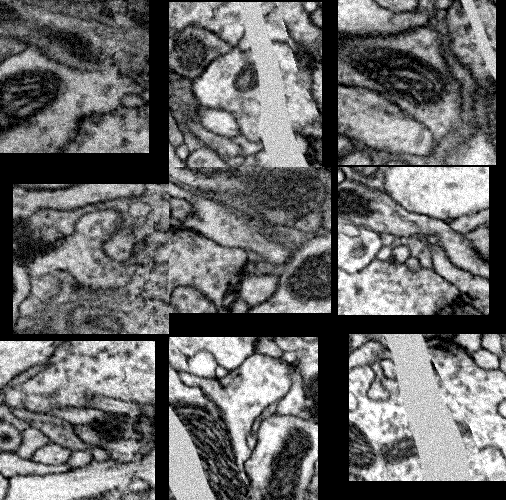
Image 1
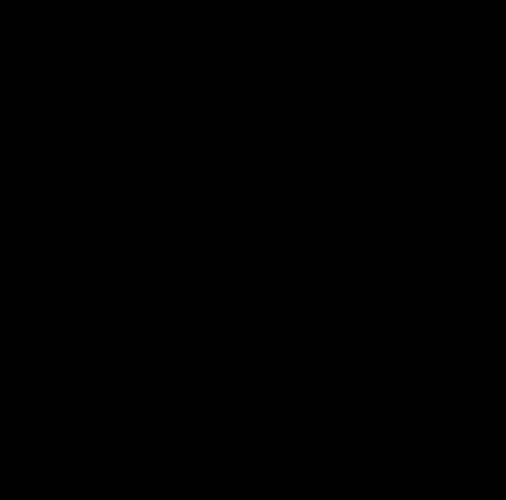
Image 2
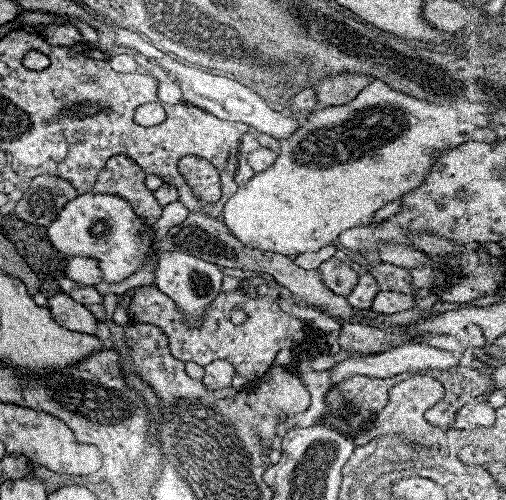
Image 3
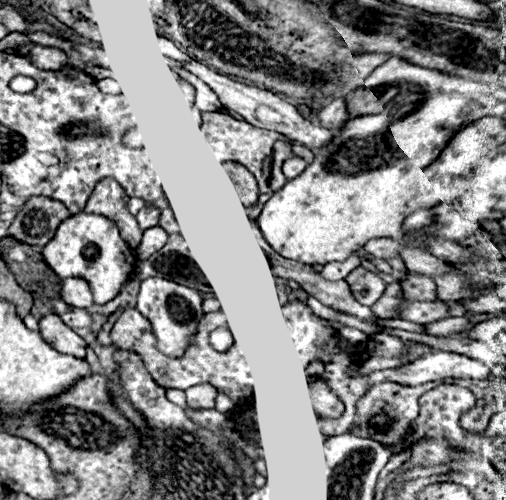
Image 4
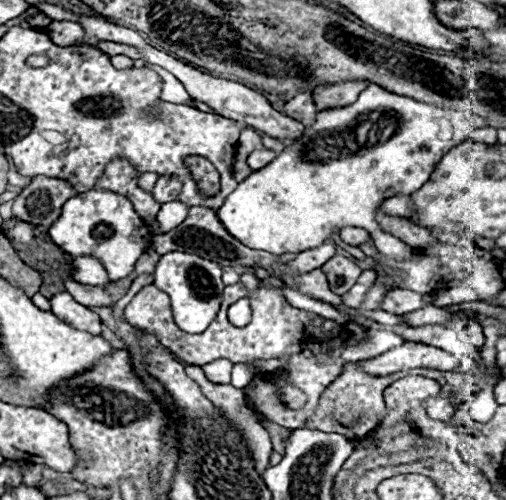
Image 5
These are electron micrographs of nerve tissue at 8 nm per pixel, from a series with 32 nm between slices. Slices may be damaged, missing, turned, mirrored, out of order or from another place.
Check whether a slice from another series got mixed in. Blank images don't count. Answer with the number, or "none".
none

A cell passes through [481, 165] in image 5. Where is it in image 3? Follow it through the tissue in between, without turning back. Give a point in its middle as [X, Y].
[478, 193]

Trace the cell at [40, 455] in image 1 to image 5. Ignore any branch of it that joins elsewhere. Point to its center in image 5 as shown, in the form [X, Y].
[398, 302]

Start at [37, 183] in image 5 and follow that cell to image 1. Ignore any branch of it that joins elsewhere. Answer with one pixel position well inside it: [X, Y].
[196, 48]

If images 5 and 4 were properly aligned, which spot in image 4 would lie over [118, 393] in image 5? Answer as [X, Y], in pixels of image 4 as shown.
[99, 418]

